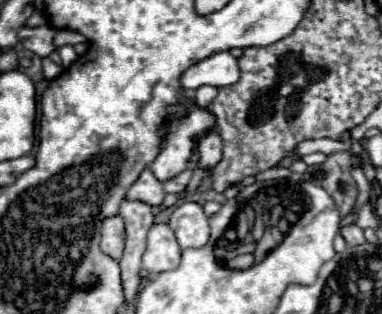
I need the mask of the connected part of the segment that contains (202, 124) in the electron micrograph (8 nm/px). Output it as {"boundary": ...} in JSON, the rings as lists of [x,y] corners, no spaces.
{"boundary":[[[192,102],[184,116],[178,116],[170,122],[170,130],[164,136],[156,160],[150,164],[152,174],[166,182],[168,178],[180,174],[188,168],[192,150],[198,146],[200,136],[210,132],[216,124],[216,116],[210,110],[200,108]]]}

